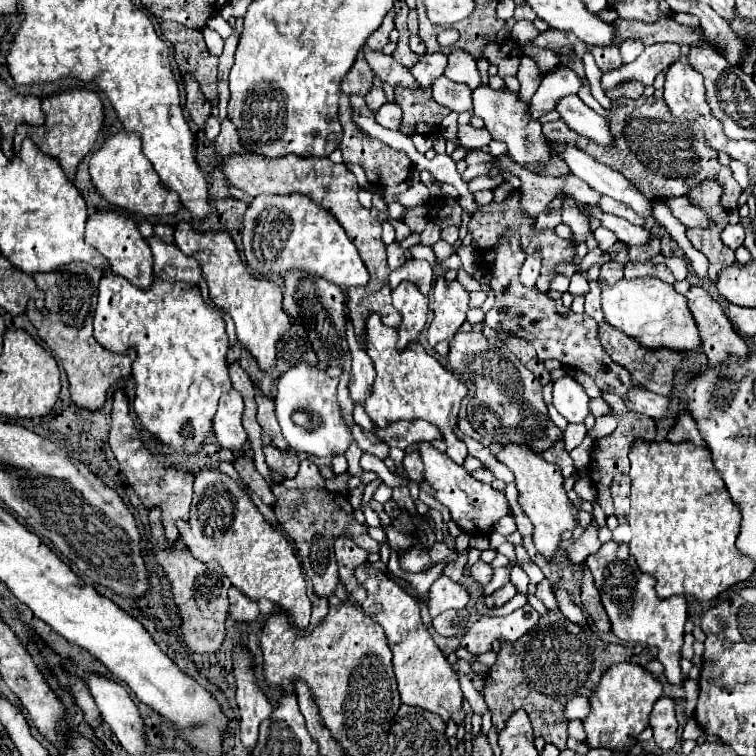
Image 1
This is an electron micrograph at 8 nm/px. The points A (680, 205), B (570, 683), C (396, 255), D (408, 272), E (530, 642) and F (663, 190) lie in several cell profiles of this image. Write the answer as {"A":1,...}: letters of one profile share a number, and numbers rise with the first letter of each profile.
{"A":1,"B":2,"C":3,"D":4,"E":2,"F":5}

